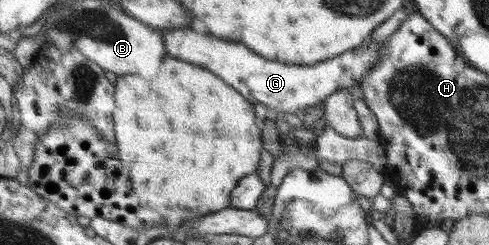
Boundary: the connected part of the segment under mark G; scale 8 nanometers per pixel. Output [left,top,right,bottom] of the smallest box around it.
[162,27,383,114]

